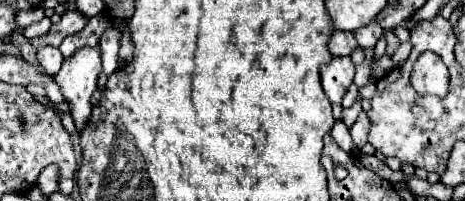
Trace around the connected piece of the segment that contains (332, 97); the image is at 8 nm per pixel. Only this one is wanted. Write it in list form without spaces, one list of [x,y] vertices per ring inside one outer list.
[[[335,57],[329,65],[321,69],[321,83],[331,103],[343,101],[343,95],[347,93],[347,87],[353,83],[353,77],[355,65],[351,57]]]

